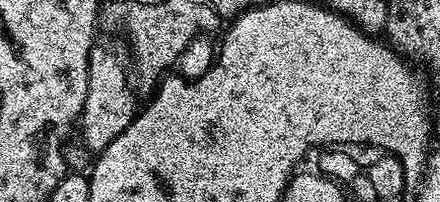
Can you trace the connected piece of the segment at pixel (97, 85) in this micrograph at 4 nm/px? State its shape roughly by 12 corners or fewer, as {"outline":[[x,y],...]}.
{"outline":[[92,48],[80,115],[85,149],[107,148],[135,118],[118,55]]}

